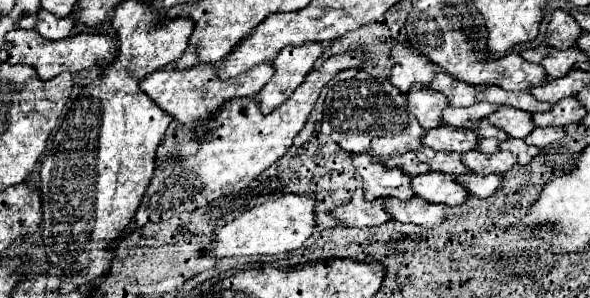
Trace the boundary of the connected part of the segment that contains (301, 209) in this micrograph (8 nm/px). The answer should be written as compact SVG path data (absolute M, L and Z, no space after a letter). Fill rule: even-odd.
M286 194L278 200L254 206L234 222L216 228L214 242L206 246L208 252L218 258L224 256L246 256L246 254L284 254L300 248L314 232L316 226L316 196Z

